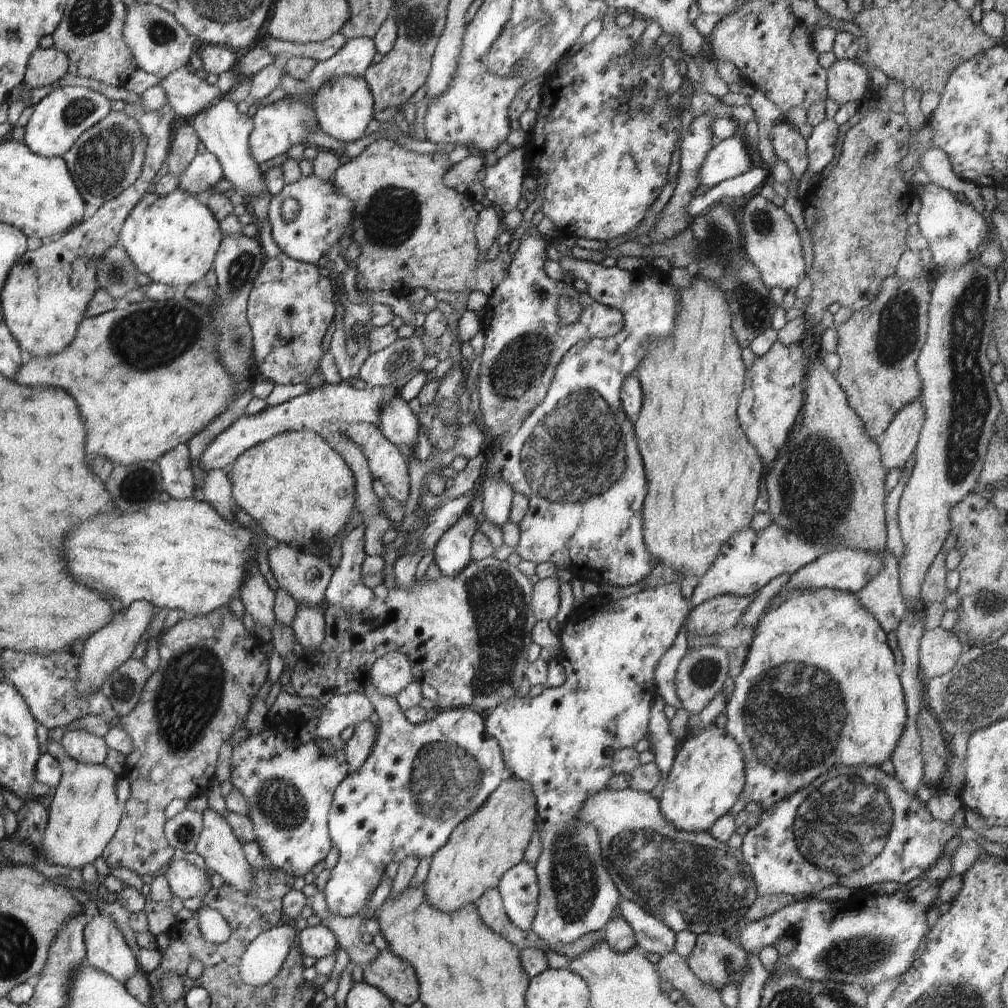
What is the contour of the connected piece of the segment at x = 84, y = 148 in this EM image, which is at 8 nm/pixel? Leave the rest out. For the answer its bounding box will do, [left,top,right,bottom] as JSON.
[61,111,147,208]

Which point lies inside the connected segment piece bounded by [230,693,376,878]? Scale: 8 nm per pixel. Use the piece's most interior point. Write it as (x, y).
(290, 784)

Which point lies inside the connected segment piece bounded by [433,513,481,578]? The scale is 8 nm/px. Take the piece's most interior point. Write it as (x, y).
(452, 552)

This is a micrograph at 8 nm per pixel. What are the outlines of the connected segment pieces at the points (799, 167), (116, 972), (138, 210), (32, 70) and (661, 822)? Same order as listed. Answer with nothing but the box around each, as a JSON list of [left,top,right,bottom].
[[770,117,808,180],[83,914,140,984],[119,189,223,287],[25,47,69,88],[578,788,755,935]]

